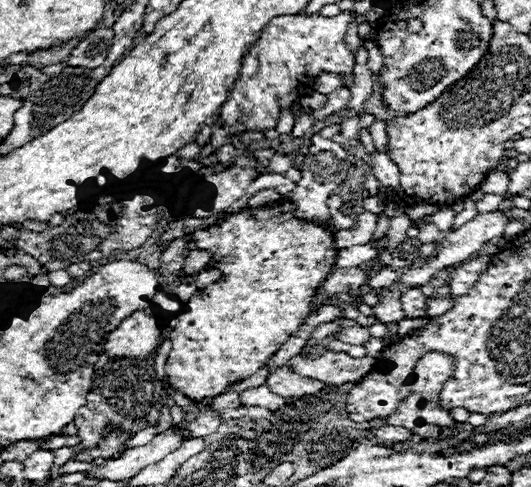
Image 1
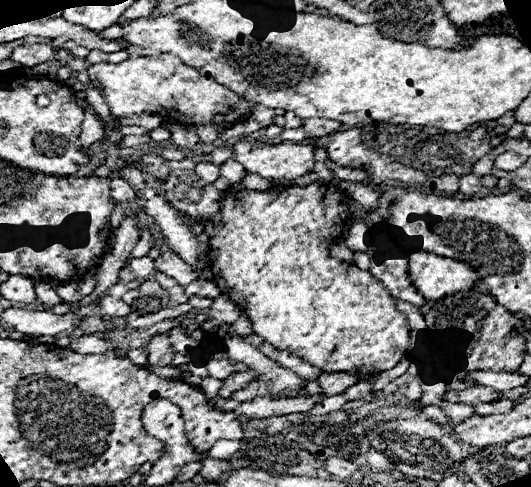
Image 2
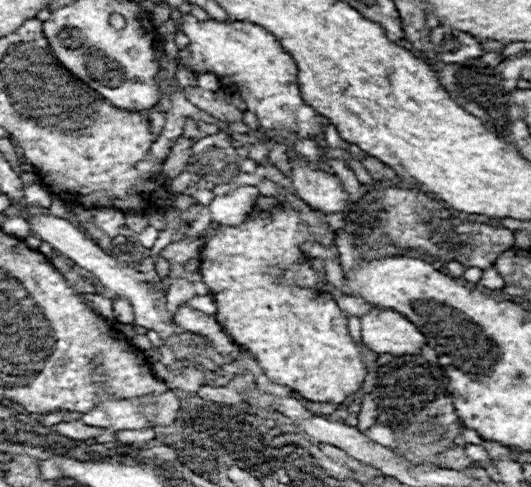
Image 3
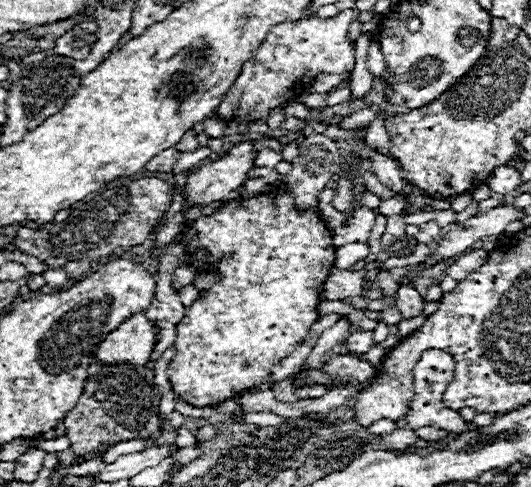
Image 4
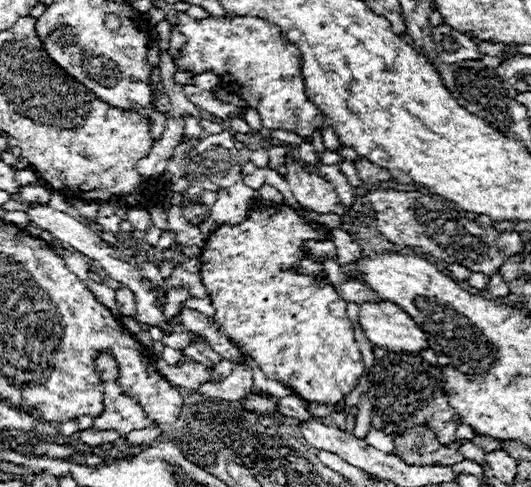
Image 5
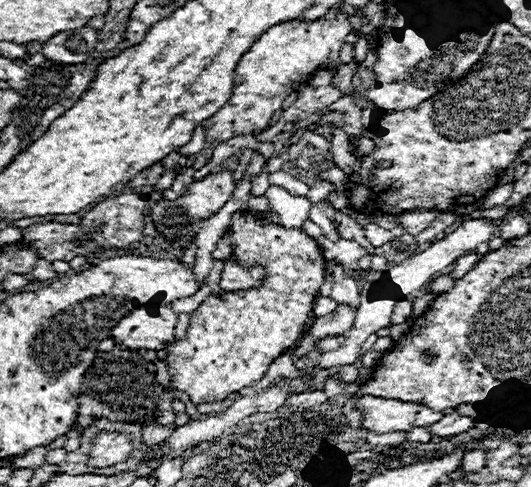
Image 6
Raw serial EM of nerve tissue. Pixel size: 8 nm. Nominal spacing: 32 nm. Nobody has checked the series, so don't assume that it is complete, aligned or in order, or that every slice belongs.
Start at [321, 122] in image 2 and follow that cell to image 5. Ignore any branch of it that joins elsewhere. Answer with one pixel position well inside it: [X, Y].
[368, 173]

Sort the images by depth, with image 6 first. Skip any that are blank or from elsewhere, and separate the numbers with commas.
6, 3, 5, 1, 4, 2

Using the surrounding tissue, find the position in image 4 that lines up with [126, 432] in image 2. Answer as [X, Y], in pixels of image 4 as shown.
[475, 367]

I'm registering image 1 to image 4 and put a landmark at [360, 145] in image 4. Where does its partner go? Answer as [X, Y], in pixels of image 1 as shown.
[366, 151]

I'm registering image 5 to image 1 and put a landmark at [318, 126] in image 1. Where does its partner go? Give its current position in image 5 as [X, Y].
[222, 122]

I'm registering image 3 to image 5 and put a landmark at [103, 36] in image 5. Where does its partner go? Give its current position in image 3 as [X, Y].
[108, 37]

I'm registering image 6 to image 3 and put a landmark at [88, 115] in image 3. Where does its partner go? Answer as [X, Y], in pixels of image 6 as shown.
[447, 117]

